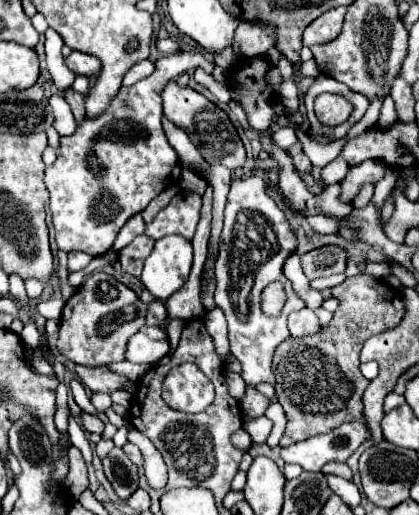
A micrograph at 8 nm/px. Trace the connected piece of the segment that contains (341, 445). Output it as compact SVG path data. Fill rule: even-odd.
M358 420L344 422L332 432L312 436L288 448L282 448L282 460L300 464L304 470L320 472L326 462L346 462L368 436L358 436Z

